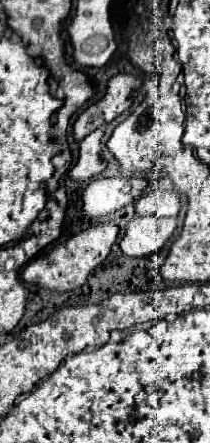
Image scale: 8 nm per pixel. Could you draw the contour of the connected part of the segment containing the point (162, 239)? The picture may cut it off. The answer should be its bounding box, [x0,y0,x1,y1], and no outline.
[119,216,175,256]

